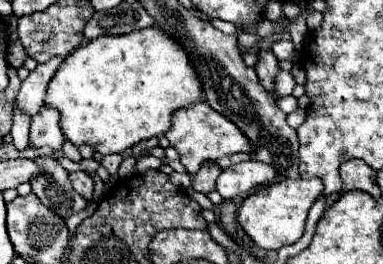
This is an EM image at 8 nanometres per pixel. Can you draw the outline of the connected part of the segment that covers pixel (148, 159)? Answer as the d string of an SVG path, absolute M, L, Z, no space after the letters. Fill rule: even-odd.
M145 156L137 162L137 168L135 172L141 174L141 170L149 170L149 168L161 168L163 166L163 160L161 158L155 158L155 156Z

